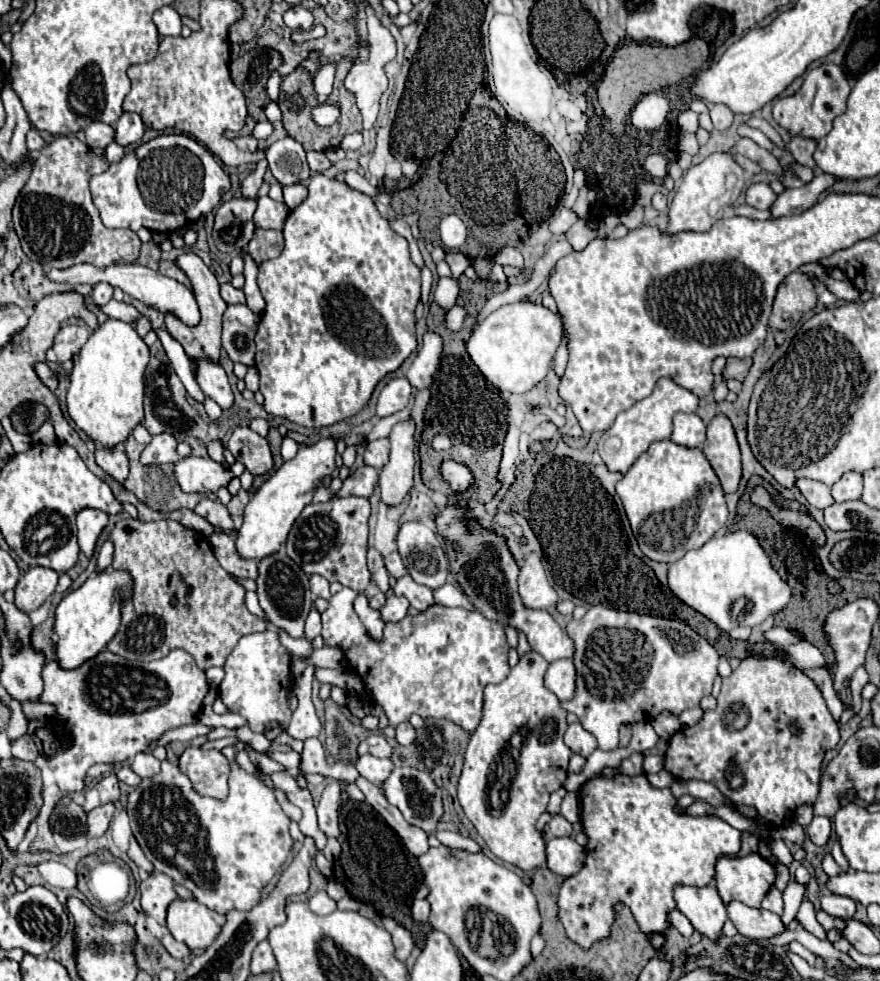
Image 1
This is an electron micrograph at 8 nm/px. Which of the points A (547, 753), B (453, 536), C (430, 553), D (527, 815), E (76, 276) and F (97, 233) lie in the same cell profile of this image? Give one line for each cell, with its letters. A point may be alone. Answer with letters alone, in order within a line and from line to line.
A D
B
C
E
F

